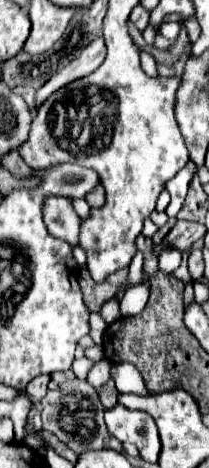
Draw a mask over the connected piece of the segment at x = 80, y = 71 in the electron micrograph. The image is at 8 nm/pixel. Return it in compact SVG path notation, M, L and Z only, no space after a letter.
M96 38L90 46L86 46L82 50L82 54L74 62L70 62L70 66L66 66L58 74L54 74L54 78L50 78L50 82L46 82L46 86L42 86L42 90L36 92L36 108L42 106L42 102L46 102L46 98L50 98L50 94L60 90L62 86L66 86L78 78L84 78L86 74L96 70L104 62L104 58L106 58L104 40Z

